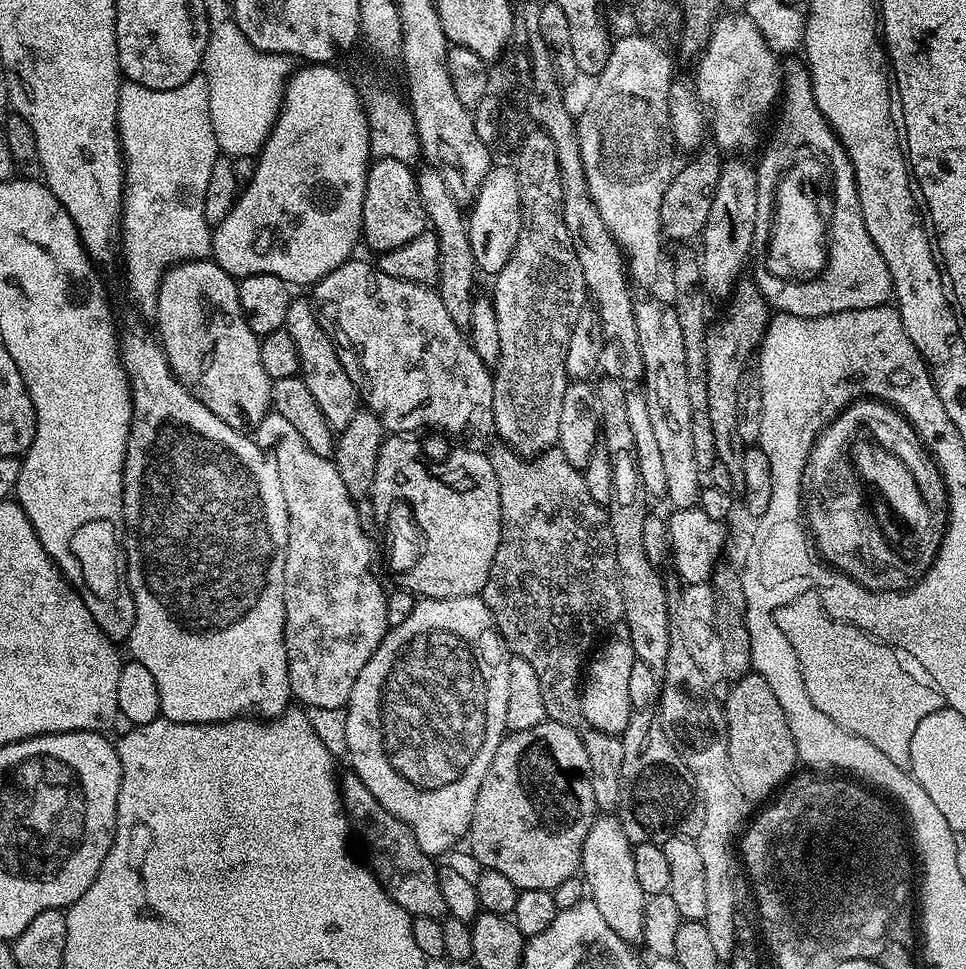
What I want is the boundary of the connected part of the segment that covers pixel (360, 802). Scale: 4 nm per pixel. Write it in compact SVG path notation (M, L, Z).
M351 770L345 772L345 776L343 773L338 780L340 799L344 802L344 814L348 817L351 831L360 832L365 846L368 847L366 860L372 873L383 884L390 898L394 898L409 916L440 920L447 913L448 907L446 898L442 898L437 861L421 850L412 829L407 828L398 818L394 818L394 814L387 812L378 802L378 798L370 794L362 778L358 778Z

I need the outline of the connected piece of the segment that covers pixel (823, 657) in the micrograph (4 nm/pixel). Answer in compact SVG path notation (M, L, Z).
M802 594L802 599L787 606L781 606L774 614L774 622L792 647L801 667L802 679L805 682L806 693L810 700L827 717L851 735L866 738L878 750L896 763L904 763L910 758L910 742L918 722L928 714L942 707L942 694L931 683L923 684L915 680L906 669L900 665L900 660L889 645L879 641L875 636L857 628L855 623L845 622L840 618L833 618L822 610L822 606L814 594Z

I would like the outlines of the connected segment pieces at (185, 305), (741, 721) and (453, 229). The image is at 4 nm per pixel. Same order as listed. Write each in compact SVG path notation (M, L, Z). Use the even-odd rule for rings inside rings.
M186 260L164 273L158 290L154 323L160 331L158 343L172 368L172 375L215 416L222 418L222 422L231 428L243 429L244 424L255 426L263 416L268 415L272 406L273 380L266 370L262 370L262 357L258 354L260 337L250 330L242 314L237 281L218 267L215 260Z
M751 671L729 688L732 689L723 705L724 721L728 723L730 766L745 798L749 802L764 802L793 775L797 767L794 738L790 726L786 726L786 714L782 714L782 706L778 706L778 698L759 673Z
M424 166L416 172L418 194L422 198L422 206L431 231L436 233L438 242L438 259L440 275L438 291L442 298L442 306L446 306L446 314L454 318L461 330L470 329L470 313L474 307L474 291L472 283L478 277L478 269L474 262L474 250L470 250L470 234L465 211L456 203L455 198L446 190L446 182L442 182L442 174L438 170Z

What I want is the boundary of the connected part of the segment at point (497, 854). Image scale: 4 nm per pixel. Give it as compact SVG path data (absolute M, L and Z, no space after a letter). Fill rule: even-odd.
M543 720L538 726L533 726L530 730L518 730L508 732L503 742L494 750L494 762L490 762L490 770L486 770L486 778L482 778L482 786L478 786L478 798L474 802L474 814L472 815L472 825L468 827L466 837L467 847L472 853L472 857L480 863L481 868L498 870L498 874L503 874L514 882L514 886L521 890L546 890L552 892L560 888L575 872L581 867L580 859L584 853L584 843L586 834L590 834L590 826L598 818L596 799L594 798L594 786L592 785L592 771L590 770L590 758L586 758L586 746L583 735L571 724L559 724L553 720Z

